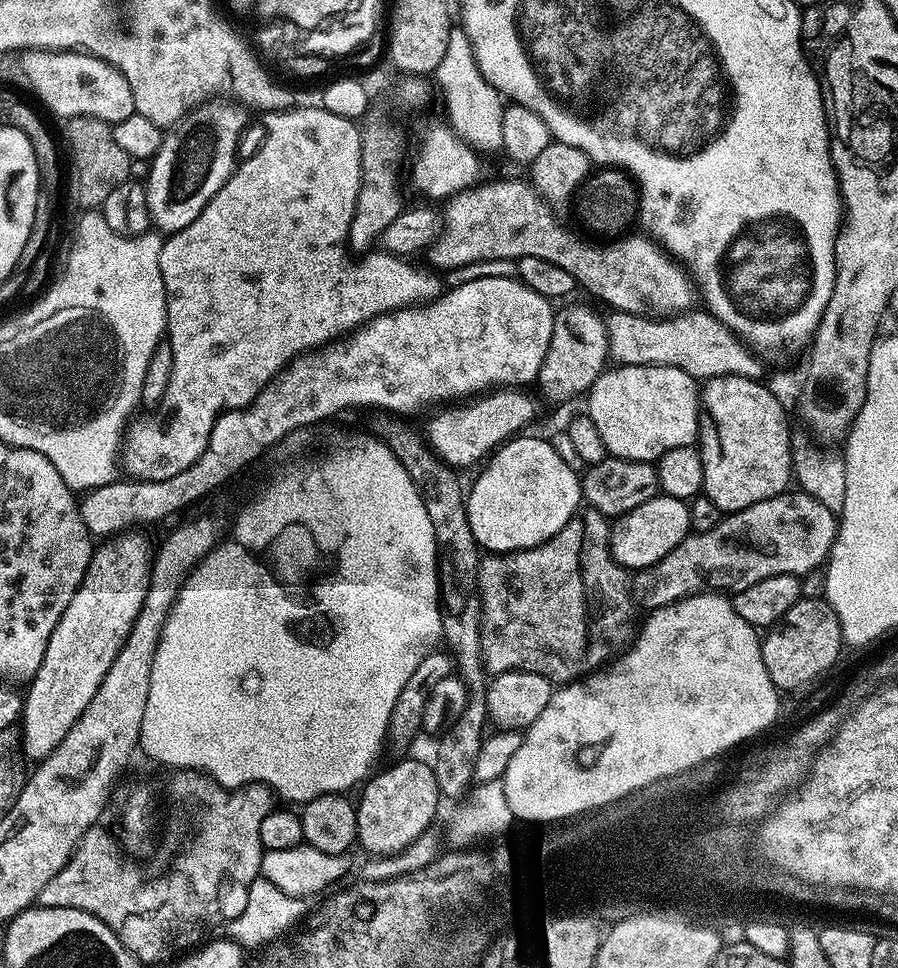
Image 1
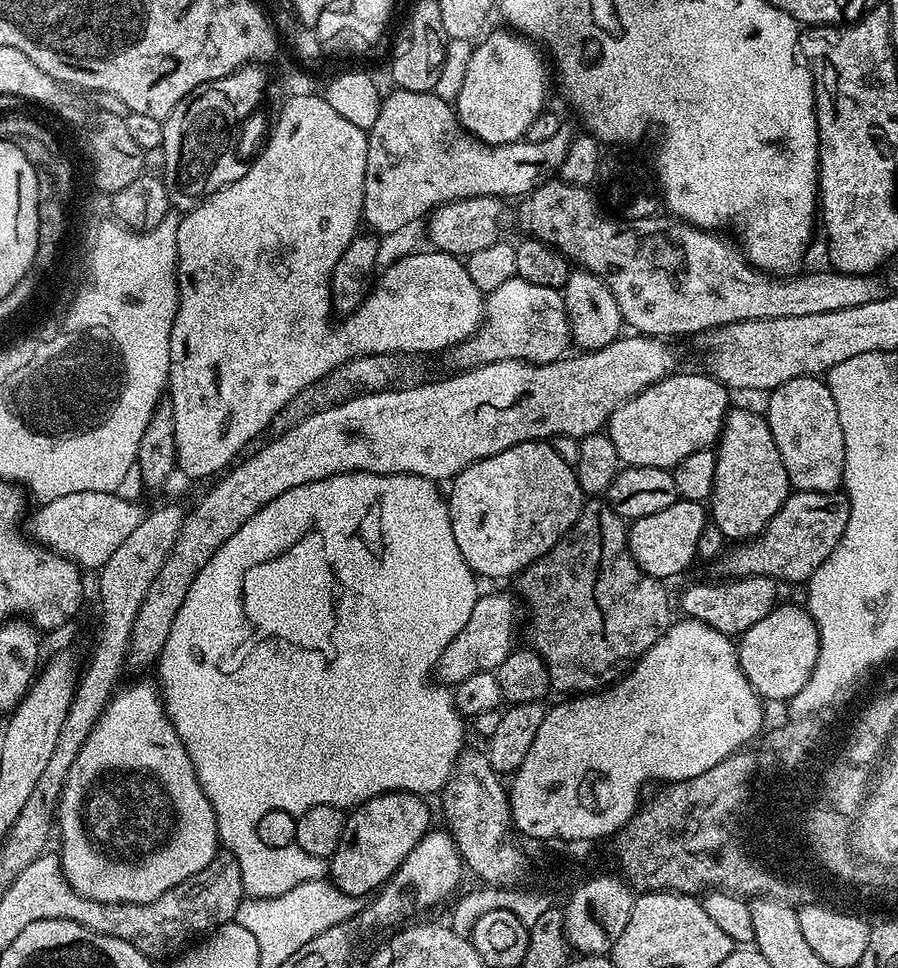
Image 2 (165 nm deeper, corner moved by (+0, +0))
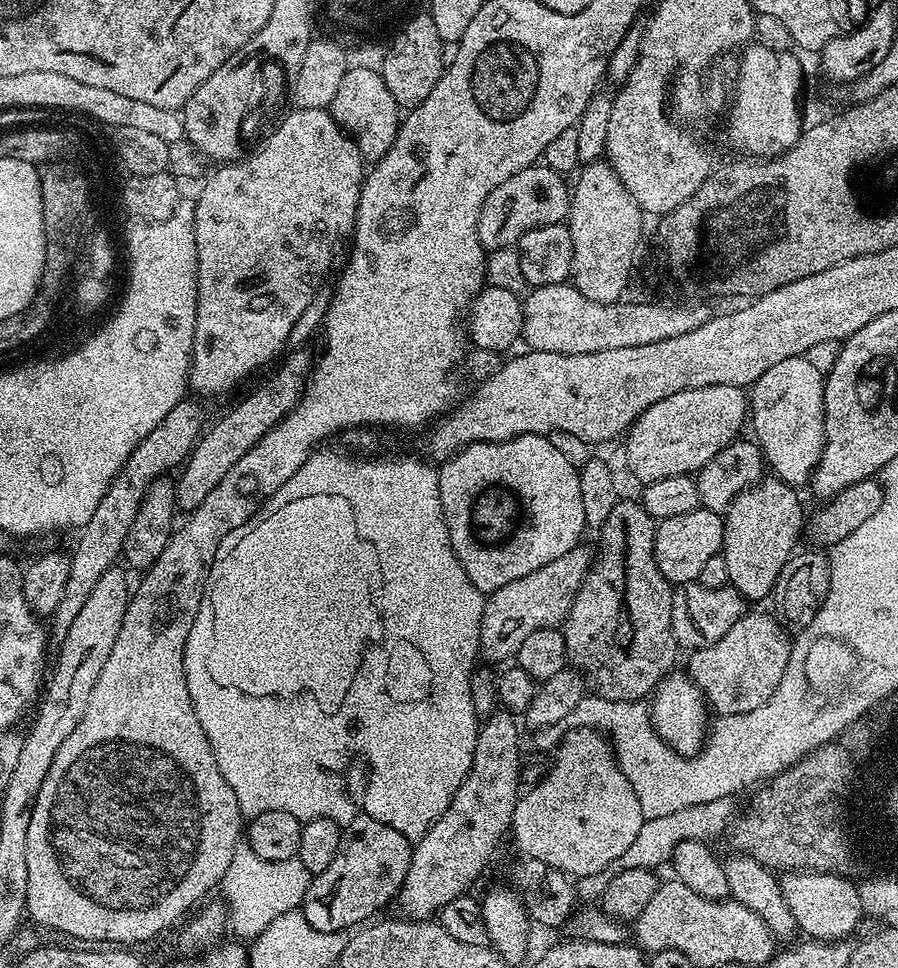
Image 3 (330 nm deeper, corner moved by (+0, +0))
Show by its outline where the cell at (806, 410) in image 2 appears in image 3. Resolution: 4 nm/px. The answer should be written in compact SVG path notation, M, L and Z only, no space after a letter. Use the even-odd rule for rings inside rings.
M795 356L794 358L786 358L785 361L778 362L775 366L770 366L769 370L766 370L762 374L762 378L756 380L753 388L750 392L750 424L754 426L754 432L756 434L756 442L760 445L761 452L764 455L765 463L769 466L769 469L774 470L773 475L782 481L786 481L789 485L795 488L802 487L801 485L807 485L813 471L817 465L820 464L822 450L824 449L825 438L825 386L824 386L823 371L820 371L816 366L813 366L806 356Z

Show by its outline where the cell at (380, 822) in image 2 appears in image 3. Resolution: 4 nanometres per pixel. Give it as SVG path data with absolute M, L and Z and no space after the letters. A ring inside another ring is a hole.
M363 814L355 816L343 825L334 862L322 874L311 877L302 905L306 922L319 932L342 932L371 921L379 908L399 897L412 861L412 849L413 845L394 826Z

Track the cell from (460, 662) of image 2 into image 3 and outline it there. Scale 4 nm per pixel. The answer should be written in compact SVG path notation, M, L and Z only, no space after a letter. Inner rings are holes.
M584 547L571 548L562 554L562 558L554 558L554 562L542 566L542 570L534 570L534 574L526 574L526 578L506 582L506 586L490 593L484 601L484 617L480 627L480 656L483 659L511 661L518 646L522 646L522 641L529 634L534 634L534 630L563 625L594 563L593 549L591 552Z

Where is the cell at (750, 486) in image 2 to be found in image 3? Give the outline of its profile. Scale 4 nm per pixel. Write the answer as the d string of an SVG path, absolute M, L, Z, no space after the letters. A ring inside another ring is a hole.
M765 478L738 494L723 513L722 554L726 558L726 571L730 573L728 583L744 595L745 601L764 600L767 596L769 599L776 591L776 580L783 567L797 551L800 532L802 536L806 528L806 511L800 505L799 494L786 481Z

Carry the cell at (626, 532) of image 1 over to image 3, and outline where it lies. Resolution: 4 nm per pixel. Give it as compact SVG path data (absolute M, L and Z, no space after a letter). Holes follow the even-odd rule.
M698 507L690 510L690 514L678 514L674 518L666 518L657 523L656 537L654 538L654 558L658 562L658 570L662 570L662 574L668 579L668 583L673 586L699 581L702 574L702 566L710 558L721 555L723 547L724 518L721 513L711 512L705 508Z

